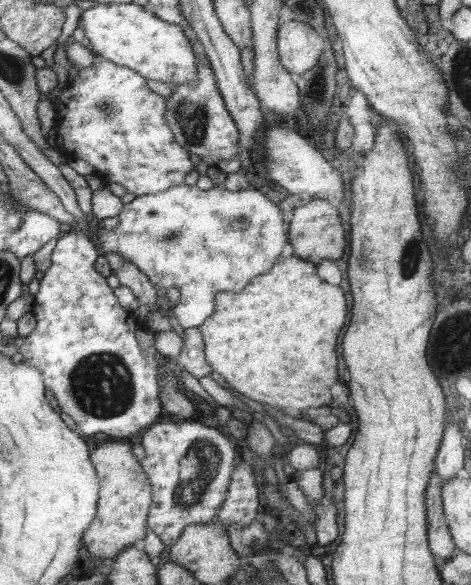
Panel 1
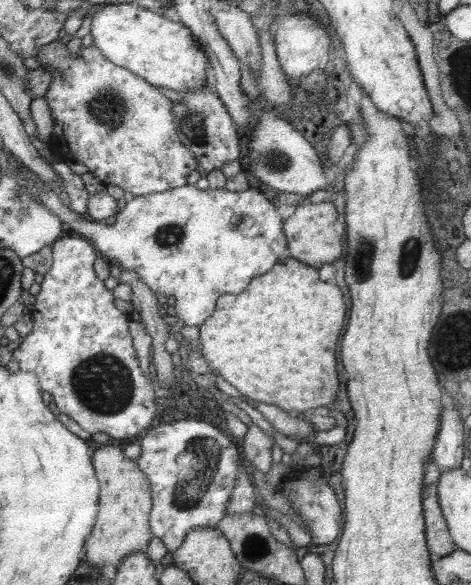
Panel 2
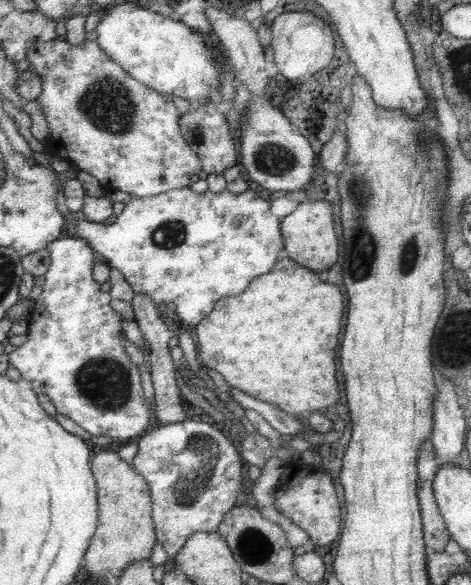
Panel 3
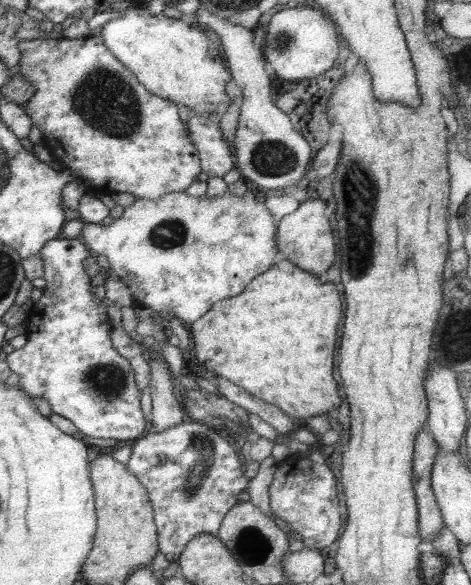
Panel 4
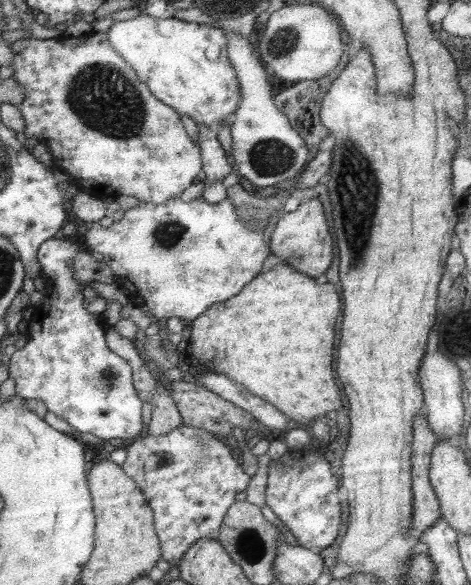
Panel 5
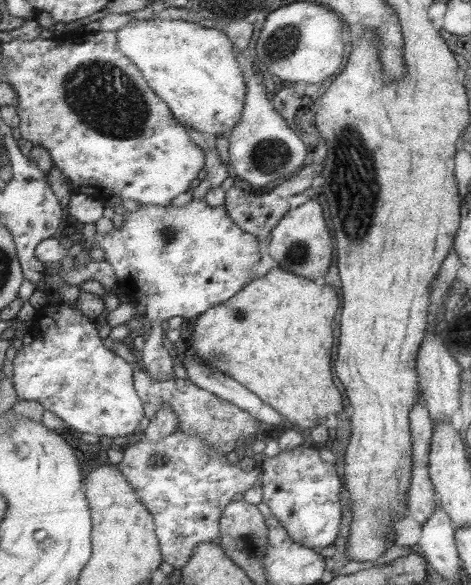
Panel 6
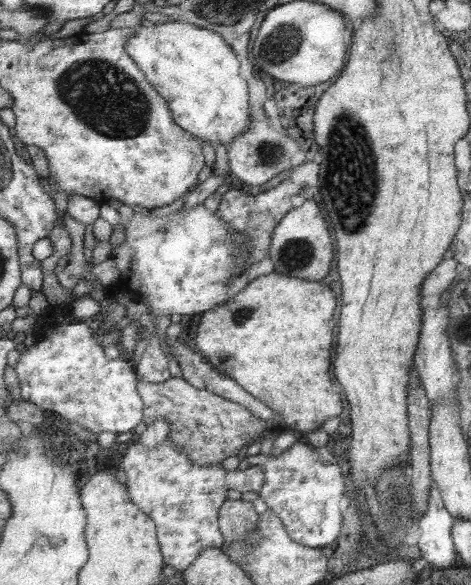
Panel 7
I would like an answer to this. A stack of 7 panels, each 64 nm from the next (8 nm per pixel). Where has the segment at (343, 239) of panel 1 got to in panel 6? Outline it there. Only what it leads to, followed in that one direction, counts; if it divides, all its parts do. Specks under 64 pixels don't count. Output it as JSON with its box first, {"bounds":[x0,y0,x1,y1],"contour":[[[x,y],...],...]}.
{"bounds":[269,200,335,282],"contour":[[[309,200],[305,202],[301,208],[291,210],[281,224],[271,232],[271,244],[269,244],[269,254],[273,260],[279,262],[281,268],[299,274],[299,276],[307,276],[315,282],[321,282],[323,276],[329,272],[331,264],[333,264],[333,254],[335,254],[335,236],[331,234],[327,220],[325,220],[325,210],[317,200]]]}

